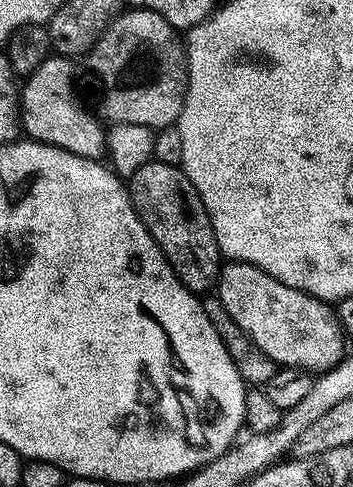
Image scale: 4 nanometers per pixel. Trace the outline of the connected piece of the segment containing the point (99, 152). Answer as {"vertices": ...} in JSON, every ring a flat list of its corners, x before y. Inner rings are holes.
{"vertices":[[51,55,24,78,19,89,19,125,26,138,96,161,106,156,106,130,100,120,97,122,77,102,77,97,73,94,73,64,64,55]]}

